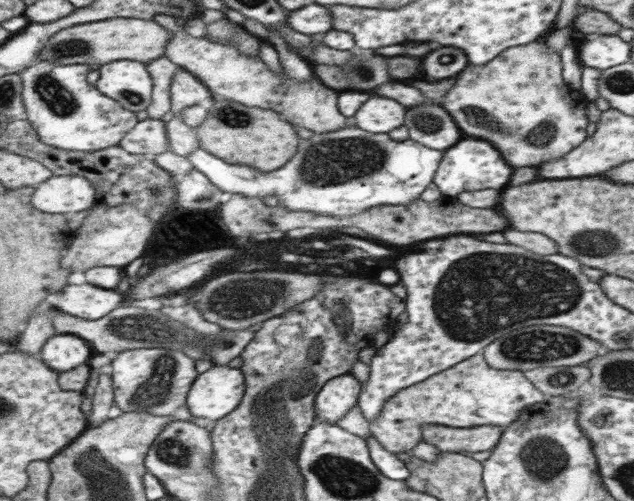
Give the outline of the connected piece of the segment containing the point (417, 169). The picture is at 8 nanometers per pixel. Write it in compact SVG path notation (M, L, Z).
M352 124L337 131L301 138L297 155L280 170L264 172L250 166L226 164L200 147L189 155L189 162L223 192L250 198L276 196L282 202L280 205L290 210L344 218L369 208L398 206L418 200L420 192L430 186L444 156L444 151L428 148L410 138L404 142L395 141L386 133L366 132Z

